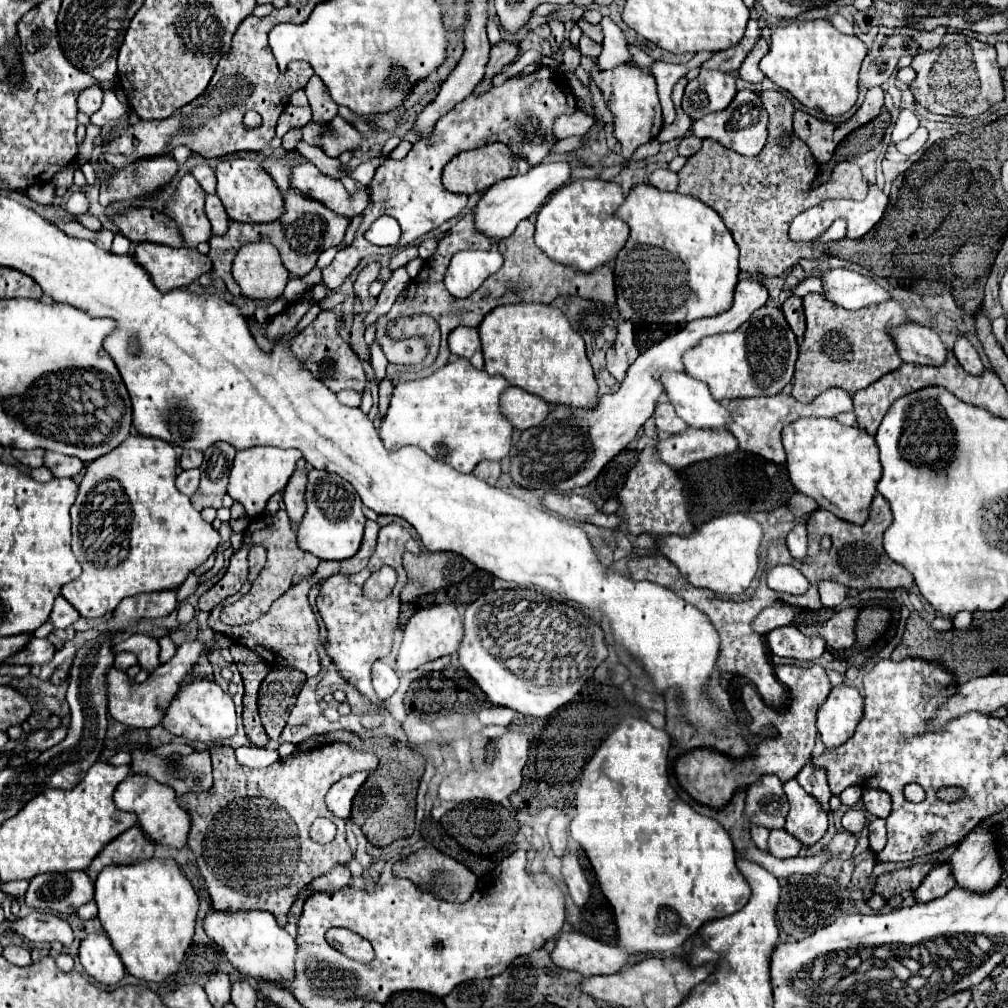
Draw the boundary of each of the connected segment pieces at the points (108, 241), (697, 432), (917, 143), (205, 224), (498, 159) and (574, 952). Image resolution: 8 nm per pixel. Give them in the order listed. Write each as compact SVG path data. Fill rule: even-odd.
M104 227L104 229L96 231L96 239L94 239L94 243L96 243L98 247L102 247L102 249L110 251L110 247L112 247L112 239L114 239L114 231Z
M694 429L670 435L656 443L658 459L680 471L696 461L734 453L739 448L736 437L728 429Z
M918 127L906 141L898 143L896 149L898 149L902 155L912 155L912 153L916 153L916 151L926 143L926 139L928 139L928 131L926 131L924 127Z
M188 173L182 177L174 199L168 203L166 215L180 225L180 233L188 247L196 247L212 235L210 221L204 211L204 199L206 191L192 177L192 173Z
M492 143L492 145L484 145L472 151L464 151L460 155L456 155L442 173L442 183L448 191L452 193L462 193L462 195L474 195L474 193L482 193L488 187L492 187L494 183L506 179L506 177L514 177L520 173L526 173L530 169L528 161L516 157L506 145L502 143Z
M570 931L558 937L550 959L560 969L578 971L580 975L590 977L618 973L618 969L628 963L630 955L618 945L602 943L588 935Z

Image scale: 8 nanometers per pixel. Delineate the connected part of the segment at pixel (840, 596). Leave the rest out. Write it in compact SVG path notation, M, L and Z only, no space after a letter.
M824 581L822 583L822 605L824 607L840 605L848 597L848 591L850 591L850 587L846 587L846 585Z

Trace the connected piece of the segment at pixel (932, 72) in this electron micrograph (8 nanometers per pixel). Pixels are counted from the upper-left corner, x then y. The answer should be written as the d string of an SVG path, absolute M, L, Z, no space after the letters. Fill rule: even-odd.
M948 33L940 47L916 55L912 69L918 75L910 83L910 91L916 103L926 107L930 113L976 117L988 111L992 105L1004 101L1004 81L1002 71L996 63L996 49L992 45L980 43L974 37Z

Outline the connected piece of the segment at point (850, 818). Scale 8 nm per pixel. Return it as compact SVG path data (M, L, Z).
M848 811L848 813L844 813L844 817L842 817L842 827L852 834L862 831L864 825L866 825L866 817L864 817L862 811Z

